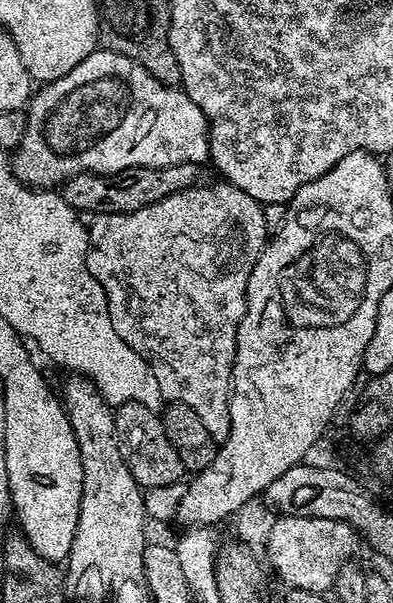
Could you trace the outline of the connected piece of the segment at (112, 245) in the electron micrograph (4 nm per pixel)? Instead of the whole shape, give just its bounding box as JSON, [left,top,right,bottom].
[85,179,270,439]

